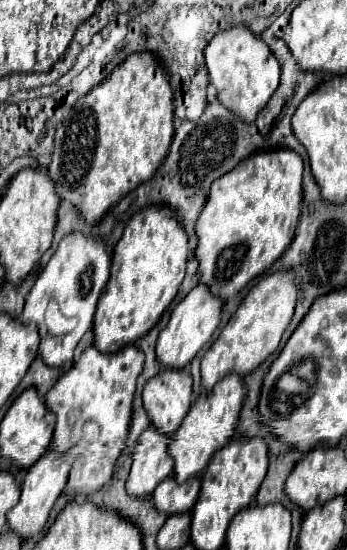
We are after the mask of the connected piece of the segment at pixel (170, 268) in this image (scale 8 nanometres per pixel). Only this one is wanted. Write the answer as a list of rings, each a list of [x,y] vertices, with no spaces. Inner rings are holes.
[[[147,207],[133,215],[123,231],[123,237],[115,245],[111,279],[101,293],[95,311],[93,345],[101,353],[117,353],[125,345],[135,343],[149,333],[179,291],[185,277],[187,253],[187,235],[175,211],[169,207]]]

